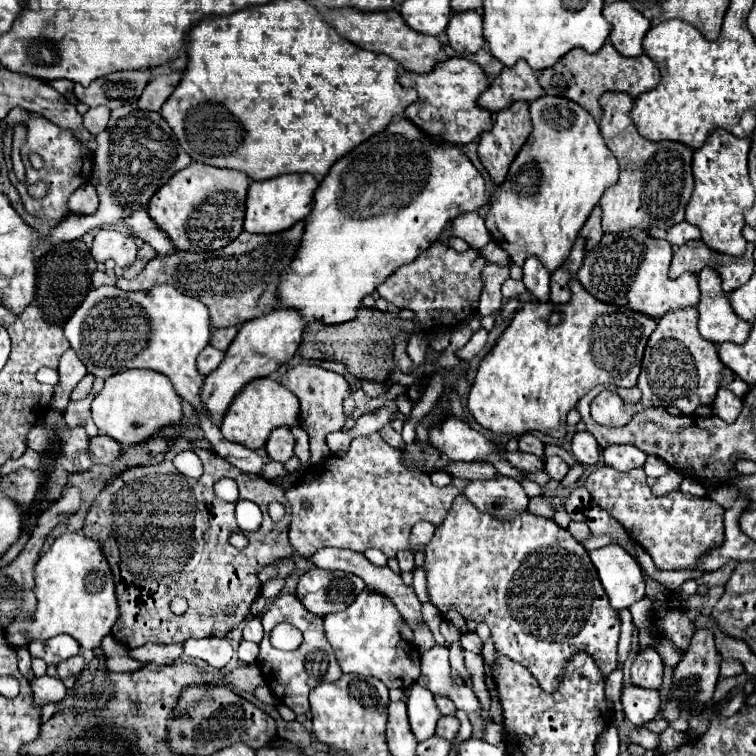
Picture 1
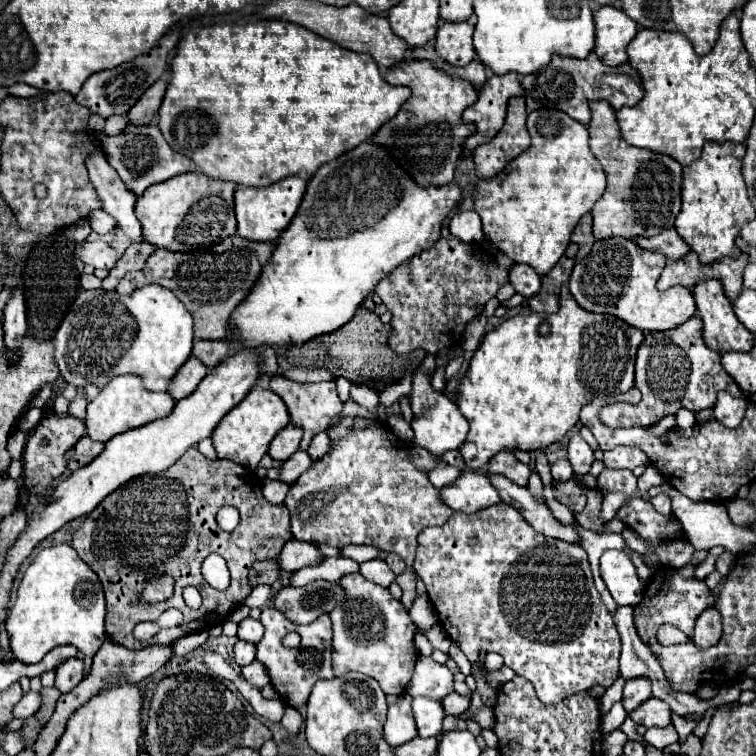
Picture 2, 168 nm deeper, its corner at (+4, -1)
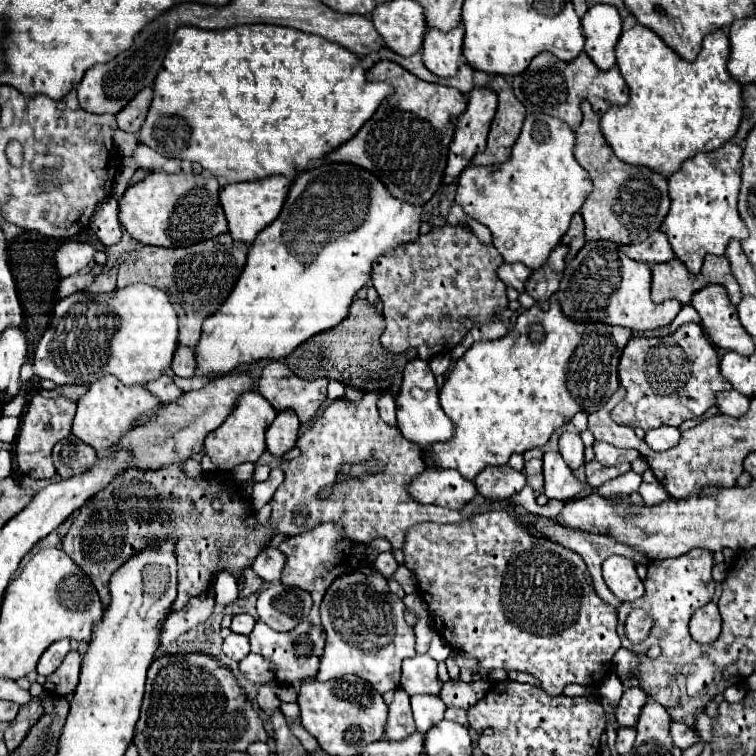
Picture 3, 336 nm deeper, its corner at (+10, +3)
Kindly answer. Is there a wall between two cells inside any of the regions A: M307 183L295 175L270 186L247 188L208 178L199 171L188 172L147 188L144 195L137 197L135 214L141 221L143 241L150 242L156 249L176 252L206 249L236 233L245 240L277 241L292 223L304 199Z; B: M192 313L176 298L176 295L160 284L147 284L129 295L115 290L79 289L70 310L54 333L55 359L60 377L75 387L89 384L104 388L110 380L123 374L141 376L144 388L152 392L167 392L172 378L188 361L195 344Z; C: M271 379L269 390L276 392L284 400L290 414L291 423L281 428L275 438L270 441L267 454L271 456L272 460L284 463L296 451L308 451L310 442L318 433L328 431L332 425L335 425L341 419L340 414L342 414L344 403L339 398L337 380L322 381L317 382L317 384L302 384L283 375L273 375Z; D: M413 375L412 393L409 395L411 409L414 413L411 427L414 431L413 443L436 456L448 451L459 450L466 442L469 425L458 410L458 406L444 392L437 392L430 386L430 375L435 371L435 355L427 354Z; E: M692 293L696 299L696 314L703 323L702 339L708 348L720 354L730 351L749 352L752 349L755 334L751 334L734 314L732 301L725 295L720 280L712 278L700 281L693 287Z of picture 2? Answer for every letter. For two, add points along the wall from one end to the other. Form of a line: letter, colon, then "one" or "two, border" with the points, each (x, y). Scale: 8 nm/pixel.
A: two, border (237, 186), (233, 194), (233, 210), (237, 232)
B: one
C: two, border (291, 423), (293, 422), (302, 432), (298, 444), (299, 449)
D: one
E: one

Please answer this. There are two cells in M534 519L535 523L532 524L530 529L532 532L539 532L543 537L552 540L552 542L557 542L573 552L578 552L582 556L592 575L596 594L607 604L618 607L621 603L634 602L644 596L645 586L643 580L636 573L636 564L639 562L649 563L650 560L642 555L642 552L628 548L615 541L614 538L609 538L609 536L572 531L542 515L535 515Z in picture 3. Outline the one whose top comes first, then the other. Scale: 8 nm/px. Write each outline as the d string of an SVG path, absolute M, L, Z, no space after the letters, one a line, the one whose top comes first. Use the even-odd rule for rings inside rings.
M535 515L534 519L535 523L532 524L532 527L530 529L532 532L539 532L539 534L542 534L543 537L552 540L552 542L557 542L558 544L561 544L561 546L564 546L564 548L570 549L573 552L578 552L578 554L582 556L584 562L586 563L586 567L588 567L588 570L592 575L596 594L598 594L598 596L602 598L602 600L604 600L611 606L618 607L619 605L621 605L621 602L619 602L618 598L616 598L616 596L614 596L614 594L609 591L609 588L607 588L606 584L604 583L601 574L601 567L602 563L604 563L604 560L612 555L621 555L626 556L626 558L630 558L630 560L632 560L634 563L649 563L650 561L649 558L645 557L645 555L642 555L642 552L637 552L633 550L633 548L628 548L624 546L624 544L620 544L619 542L615 541L614 538L609 538L609 536L572 531L569 528L565 528L563 526L560 526L560 524L553 522L551 518L542 515Z
M621 555L609 556L602 563L604 583L621 603L634 602L645 594L643 580L636 573L636 564Z

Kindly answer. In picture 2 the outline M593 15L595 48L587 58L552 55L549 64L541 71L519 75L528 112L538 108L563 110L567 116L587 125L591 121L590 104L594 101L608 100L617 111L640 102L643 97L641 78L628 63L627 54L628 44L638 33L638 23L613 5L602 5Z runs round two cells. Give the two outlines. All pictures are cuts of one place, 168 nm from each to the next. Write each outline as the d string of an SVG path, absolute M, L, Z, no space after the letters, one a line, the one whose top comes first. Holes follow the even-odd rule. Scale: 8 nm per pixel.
M602 5L594 15L593 52L608 66L628 63L627 46L638 33L638 23L613 5Z
M590 52L584 59L552 55L549 64L541 71L519 75L519 79L524 87L523 97L528 112L538 108L563 110L567 116L585 125L591 121L590 104L594 101L608 100L618 111L623 106L635 106L643 97L641 78L630 63L608 66L596 52Z

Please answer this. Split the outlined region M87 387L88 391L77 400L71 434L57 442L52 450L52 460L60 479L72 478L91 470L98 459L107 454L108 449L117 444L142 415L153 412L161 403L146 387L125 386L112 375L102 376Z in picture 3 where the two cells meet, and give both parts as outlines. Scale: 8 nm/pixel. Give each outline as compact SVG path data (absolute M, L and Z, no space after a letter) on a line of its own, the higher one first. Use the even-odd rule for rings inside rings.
M106 375L87 386L88 391L77 400L76 415L72 421L71 434L87 446L94 448L99 457L107 454L112 445L130 430L142 415L153 412L161 403L144 386L125 386L116 376Z
M73 434L57 442L52 450L52 460L60 479L72 478L91 470L99 458L94 448Z

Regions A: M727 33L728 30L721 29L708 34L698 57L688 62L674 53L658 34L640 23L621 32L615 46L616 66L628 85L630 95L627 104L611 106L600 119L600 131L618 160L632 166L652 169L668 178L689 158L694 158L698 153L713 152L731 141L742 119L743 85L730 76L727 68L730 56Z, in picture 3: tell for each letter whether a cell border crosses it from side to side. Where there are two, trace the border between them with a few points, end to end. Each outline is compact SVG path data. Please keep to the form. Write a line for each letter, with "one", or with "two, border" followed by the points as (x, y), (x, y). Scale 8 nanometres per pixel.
A: one

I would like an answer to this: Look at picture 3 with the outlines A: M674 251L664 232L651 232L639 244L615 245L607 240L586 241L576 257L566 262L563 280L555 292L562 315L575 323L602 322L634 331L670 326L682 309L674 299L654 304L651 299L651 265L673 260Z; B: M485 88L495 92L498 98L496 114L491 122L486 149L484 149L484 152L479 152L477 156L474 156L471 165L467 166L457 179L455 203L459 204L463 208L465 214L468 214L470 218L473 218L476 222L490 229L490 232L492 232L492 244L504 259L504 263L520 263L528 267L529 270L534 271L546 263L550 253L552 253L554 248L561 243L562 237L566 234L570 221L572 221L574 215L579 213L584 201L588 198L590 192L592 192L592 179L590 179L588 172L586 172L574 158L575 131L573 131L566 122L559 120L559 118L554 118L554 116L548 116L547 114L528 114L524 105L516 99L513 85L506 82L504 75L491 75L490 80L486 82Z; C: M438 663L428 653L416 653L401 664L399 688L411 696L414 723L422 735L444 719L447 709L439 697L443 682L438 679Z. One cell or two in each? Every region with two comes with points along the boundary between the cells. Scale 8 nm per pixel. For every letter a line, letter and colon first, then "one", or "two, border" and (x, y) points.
A: two, border (621, 247), (620, 250), (630, 258), (650, 265)
B: two, border (528, 114), (523, 119), (521, 130), (511, 146), (507, 159), (491, 165), (471, 165)
C: two, border (438, 695), (422, 693), (414, 694), (411, 697)

